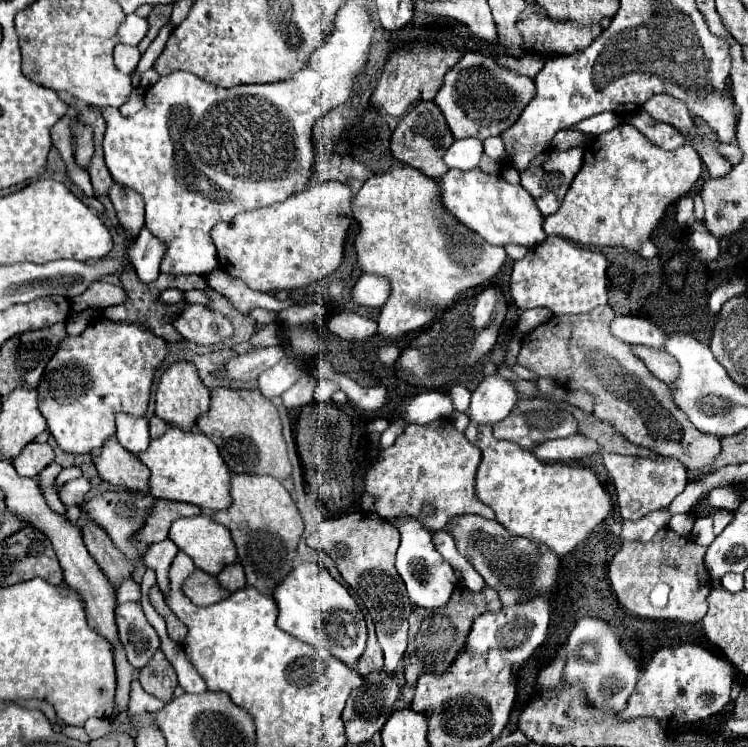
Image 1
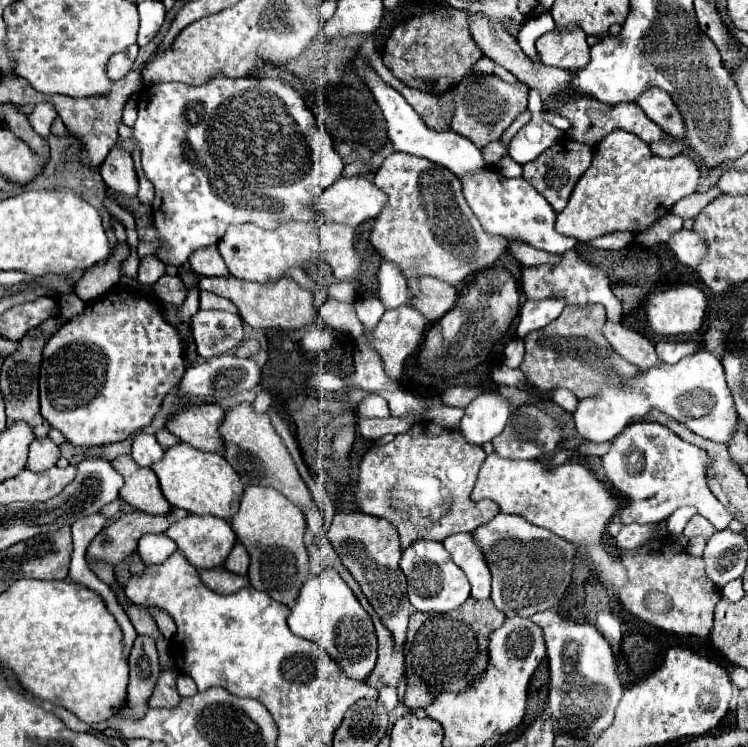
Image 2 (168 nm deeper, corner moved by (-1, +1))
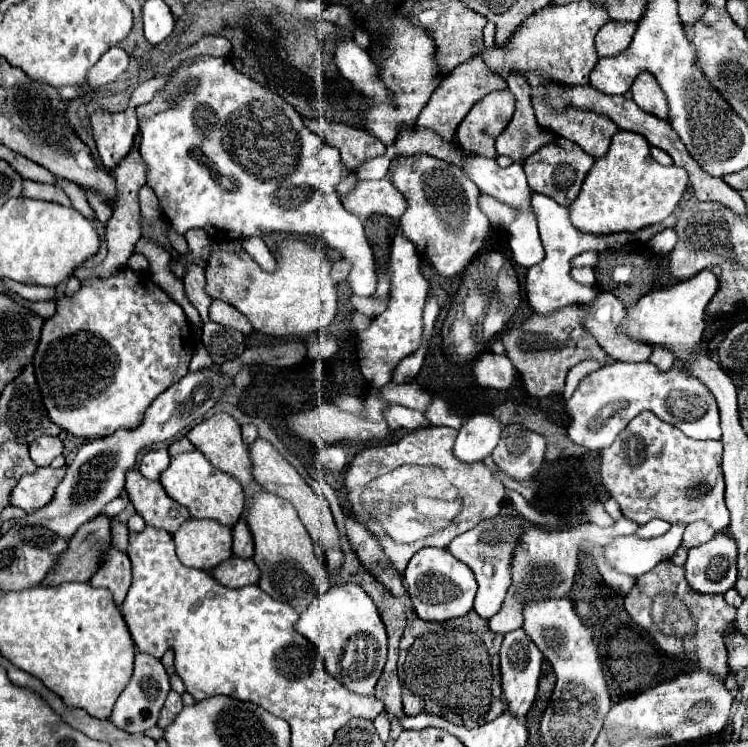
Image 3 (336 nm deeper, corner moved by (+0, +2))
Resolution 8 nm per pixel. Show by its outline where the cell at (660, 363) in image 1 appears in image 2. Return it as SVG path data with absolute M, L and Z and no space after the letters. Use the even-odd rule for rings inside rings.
M606 321L602 331L604 331L608 343L616 349L616 353L626 357L636 367L652 369L654 365L664 365L660 361L660 357L656 355L654 345L644 335L638 335L636 331L628 329L624 325L614 325L608 321Z

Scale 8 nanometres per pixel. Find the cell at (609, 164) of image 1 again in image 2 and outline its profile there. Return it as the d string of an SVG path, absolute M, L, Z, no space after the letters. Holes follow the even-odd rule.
M612 131L608 137L604 137L594 147L592 165L576 183L566 209L556 215L556 231L566 235L566 237L574 237L580 243L588 243L596 237L602 237L602 235L608 235L614 231L640 233L664 215L662 209L670 209L682 197L692 195L696 191L698 183L700 183L700 165L692 155L680 153L676 157L664 159L664 157L654 155L650 151L650 147L640 137L636 137L634 133Z

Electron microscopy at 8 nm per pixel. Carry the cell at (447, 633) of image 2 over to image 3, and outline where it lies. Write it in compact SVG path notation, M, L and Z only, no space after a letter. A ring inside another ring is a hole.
M475 610L447 622L423 622L417 614L409 614L405 628L417 632L417 636L409 632L409 640L399 644L399 676L403 680L405 716L427 712L443 716L457 726L475 728L505 712L499 670L503 636L493 634L485 618L477 616Z

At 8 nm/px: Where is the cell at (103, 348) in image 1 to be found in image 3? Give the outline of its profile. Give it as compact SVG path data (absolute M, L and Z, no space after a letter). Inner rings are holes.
M121 268L121 272L115 272L115 276L109 276L109 280L85 280L85 284L81 284L81 288L73 296L63 296L61 300L57 300L57 312L45 320L41 340L35 352L33 368L35 368L37 384L43 396L43 404L49 412L49 418L73 436L99 438L99 436L109 436L111 432L119 428L135 428L141 422L149 404L161 392L165 392L169 384L175 384L177 380L181 380L181 376L185 376L185 372L189 372L189 360L193 352L195 352L195 334L191 330L191 324L187 322L183 308L151 280L149 272L135 272L131 268Z

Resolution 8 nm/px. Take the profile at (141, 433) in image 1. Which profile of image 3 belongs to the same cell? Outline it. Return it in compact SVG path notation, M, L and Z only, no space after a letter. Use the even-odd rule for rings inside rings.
M151 450L141 458L139 472L149 480L159 480L161 472L169 466L169 460L171 458L169 458L167 450Z

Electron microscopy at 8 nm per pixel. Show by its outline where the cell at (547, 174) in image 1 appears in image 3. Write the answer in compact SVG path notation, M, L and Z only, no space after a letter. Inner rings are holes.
M557 138L549 144L545 144L543 148L539 148L535 154L531 154L525 160L523 168L525 168L527 182L533 192L545 194L545 196L553 198L555 202L559 202L561 206L571 206L573 200L577 198L581 184L583 184L587 172L591 170L593 162L595 162L595 158L589 156L587 152L583 152L581 146L577 146L575 142L571 142L567 138Z

